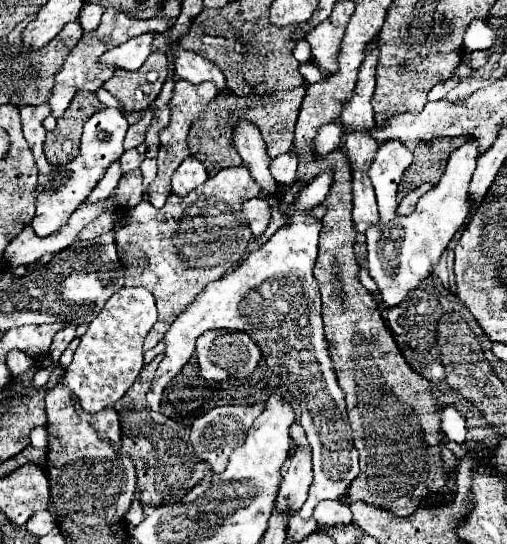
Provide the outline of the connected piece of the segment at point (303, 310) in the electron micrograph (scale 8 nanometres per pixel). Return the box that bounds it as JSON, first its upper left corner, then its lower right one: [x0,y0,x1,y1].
[147,166,359,526]

